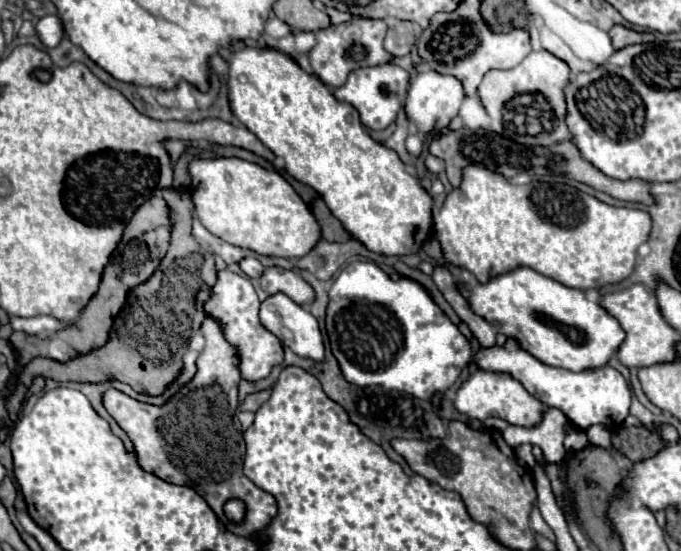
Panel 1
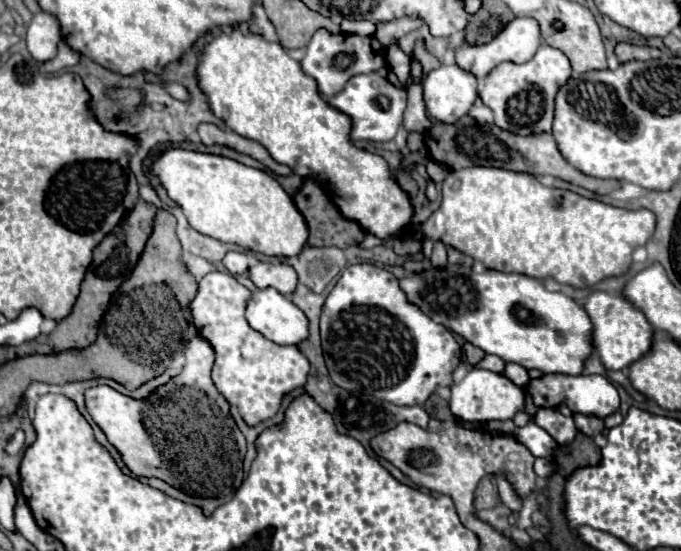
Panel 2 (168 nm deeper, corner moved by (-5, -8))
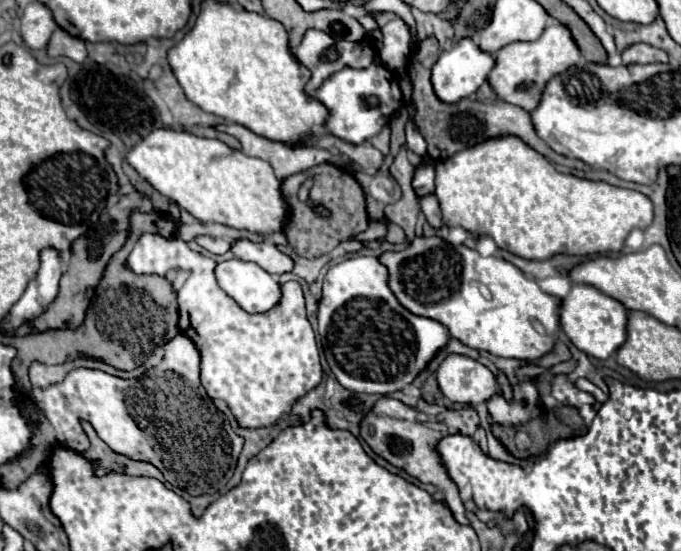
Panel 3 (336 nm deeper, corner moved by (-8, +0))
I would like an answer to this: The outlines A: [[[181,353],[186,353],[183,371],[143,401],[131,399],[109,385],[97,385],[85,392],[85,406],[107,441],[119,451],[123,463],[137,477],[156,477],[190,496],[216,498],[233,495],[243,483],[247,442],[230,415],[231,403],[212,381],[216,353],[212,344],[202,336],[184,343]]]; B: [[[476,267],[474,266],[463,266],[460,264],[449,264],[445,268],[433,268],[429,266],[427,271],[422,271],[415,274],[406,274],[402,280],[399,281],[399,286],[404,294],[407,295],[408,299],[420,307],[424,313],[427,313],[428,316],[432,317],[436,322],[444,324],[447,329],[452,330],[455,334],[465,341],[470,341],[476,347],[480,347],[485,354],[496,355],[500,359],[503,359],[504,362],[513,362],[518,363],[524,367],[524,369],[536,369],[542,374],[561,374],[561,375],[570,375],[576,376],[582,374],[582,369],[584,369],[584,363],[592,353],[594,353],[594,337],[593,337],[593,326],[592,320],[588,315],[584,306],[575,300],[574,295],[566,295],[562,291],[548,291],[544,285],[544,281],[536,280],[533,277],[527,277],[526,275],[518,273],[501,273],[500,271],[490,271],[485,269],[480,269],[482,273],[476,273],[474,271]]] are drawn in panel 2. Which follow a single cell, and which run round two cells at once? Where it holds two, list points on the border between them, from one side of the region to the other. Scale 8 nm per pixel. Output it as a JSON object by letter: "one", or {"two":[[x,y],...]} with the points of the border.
{"A":"one","B":"one"}

